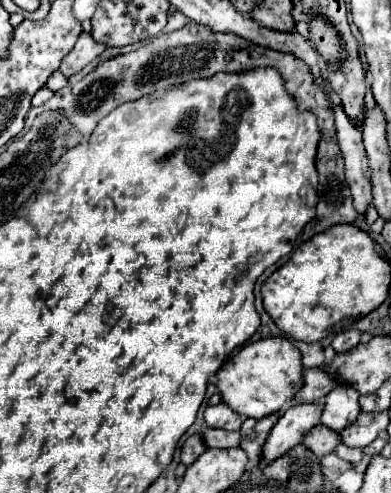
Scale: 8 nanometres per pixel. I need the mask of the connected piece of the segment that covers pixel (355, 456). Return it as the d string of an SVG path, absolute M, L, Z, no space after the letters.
M338 445L334 449L334 453L344 459L344 461L350 461L350 463L358 463L362 459L362 449L352 449L352 447L346 447L346 445Z

